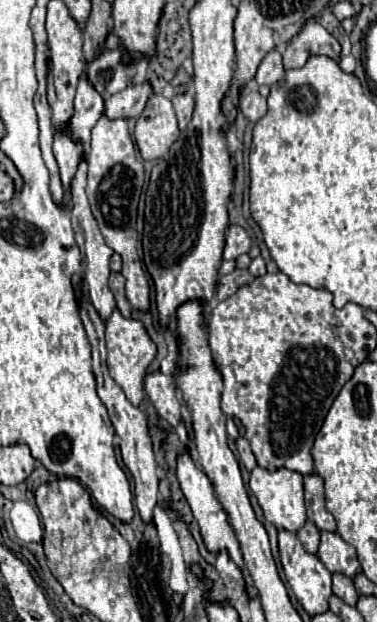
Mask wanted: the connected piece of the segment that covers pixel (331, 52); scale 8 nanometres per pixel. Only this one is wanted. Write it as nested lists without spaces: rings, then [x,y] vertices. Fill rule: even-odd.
[[[306,22],[304,28],[290,40],[282,54],[282,62],[286,70],[302,68],[310,56],[328,56],[338,60],[340,44],[336,38],[318,22]]]

